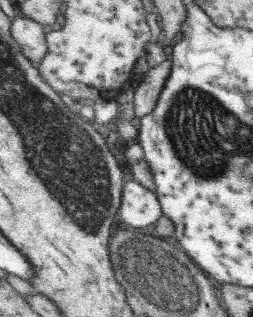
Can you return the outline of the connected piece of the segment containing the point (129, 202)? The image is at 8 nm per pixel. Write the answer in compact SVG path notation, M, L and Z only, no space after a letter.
M131 180L125 184L119 219L141 231L164 215L158 195L144 184Z

